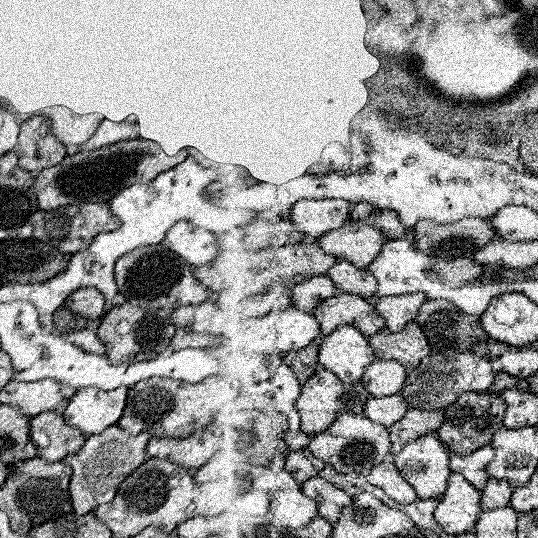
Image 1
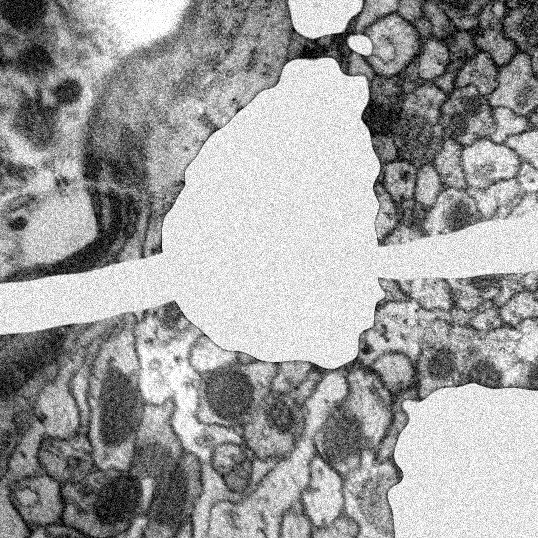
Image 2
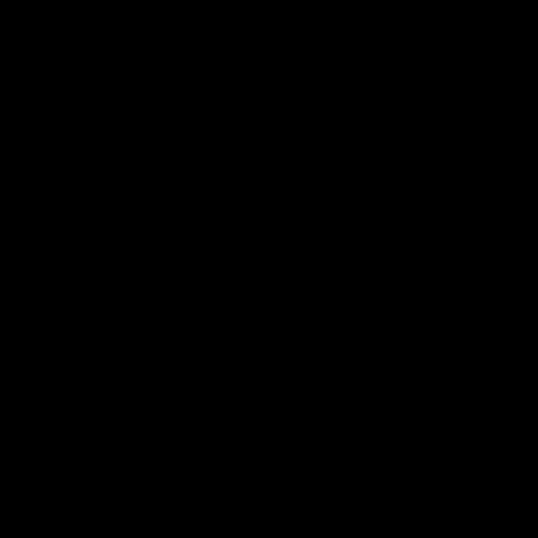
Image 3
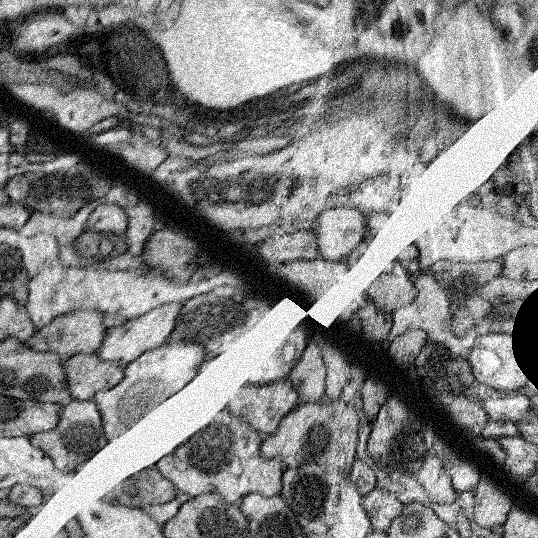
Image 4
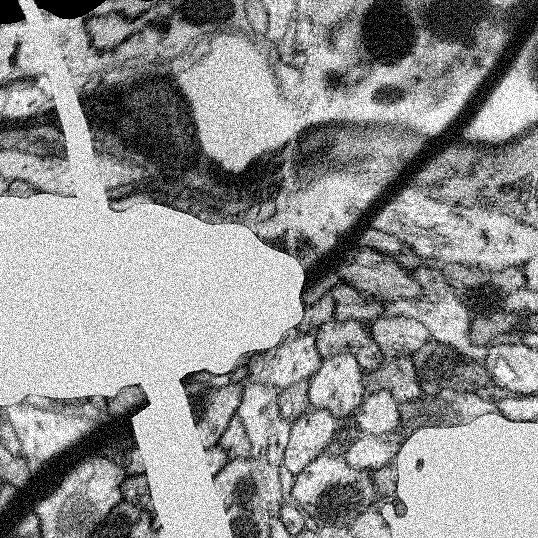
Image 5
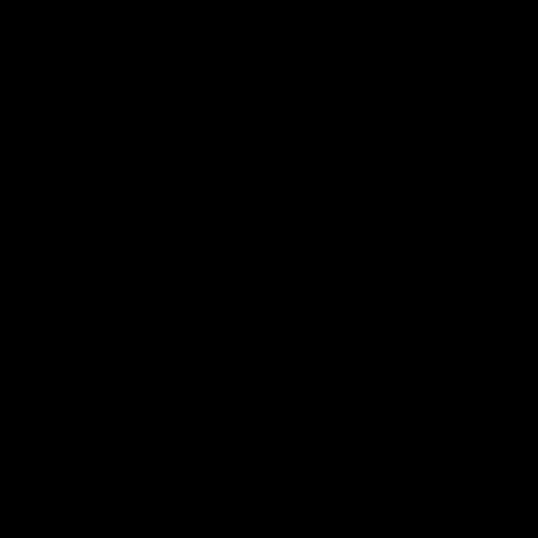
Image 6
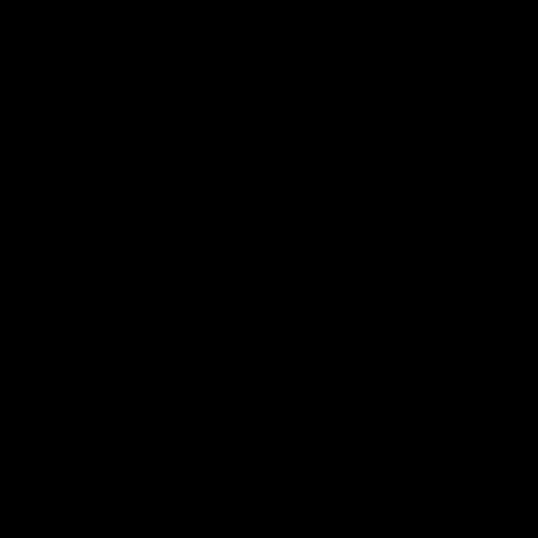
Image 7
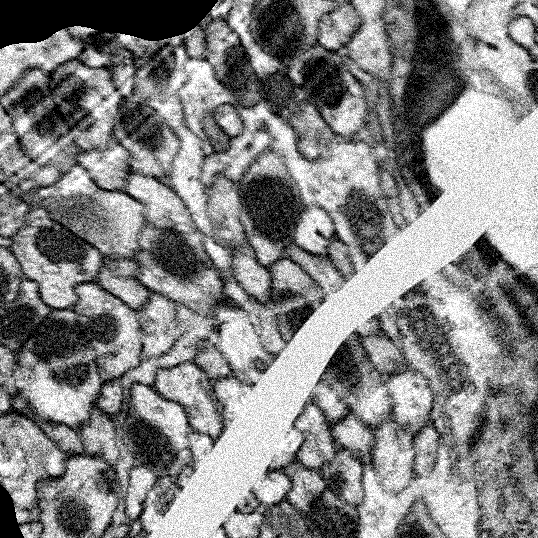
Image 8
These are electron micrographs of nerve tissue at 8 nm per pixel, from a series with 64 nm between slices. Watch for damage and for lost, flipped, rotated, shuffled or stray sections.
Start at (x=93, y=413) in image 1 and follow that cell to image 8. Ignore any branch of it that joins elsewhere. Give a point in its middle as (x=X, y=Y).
(x=166, y=212)

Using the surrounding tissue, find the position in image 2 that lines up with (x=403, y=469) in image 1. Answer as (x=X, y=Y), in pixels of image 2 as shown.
(x=485, y=183)

